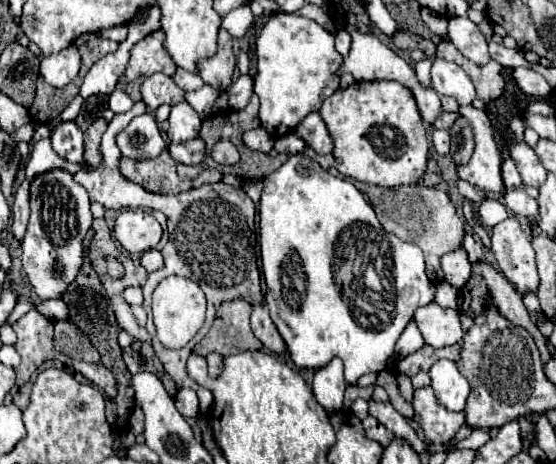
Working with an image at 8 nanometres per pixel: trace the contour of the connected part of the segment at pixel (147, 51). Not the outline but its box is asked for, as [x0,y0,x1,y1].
[123,31,177,101]

